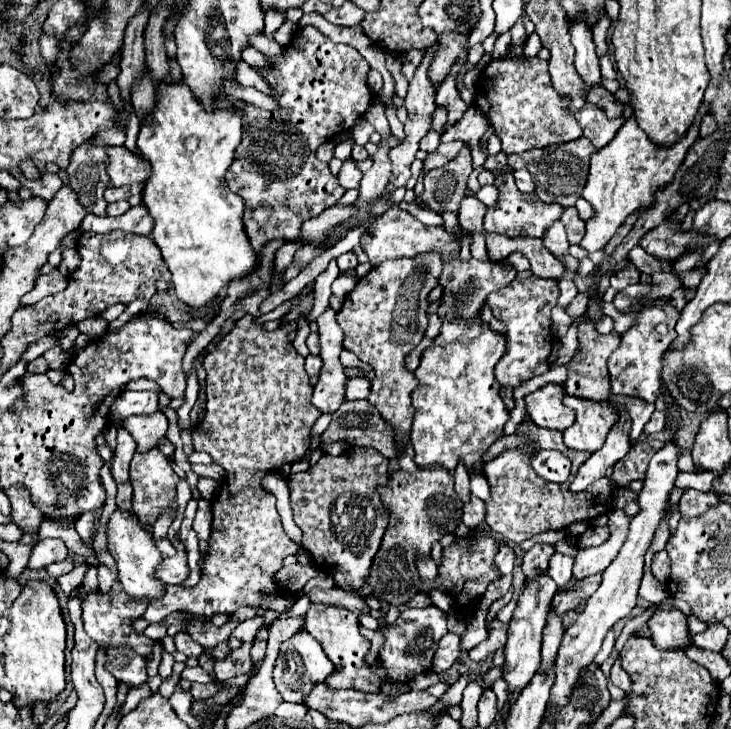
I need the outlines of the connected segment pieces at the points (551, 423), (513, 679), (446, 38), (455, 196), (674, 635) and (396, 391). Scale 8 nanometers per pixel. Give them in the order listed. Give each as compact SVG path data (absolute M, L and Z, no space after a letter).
M546 384L536 392L524 398L530 420L540 428L550 428L564 432L570 424L574 424L574 412L562 404L562 386Z
M542 574L536 580L528 580L524 592L518 598L518 606L512 614L510 628L508 628L508 642L504 646L506 662L504 662L504 668L502 668L502 678L508 684L508 710L518 700L522 688L532 680L532 676L540 668L542 628L544 628L546 614L550 610L550 602L552 602L552 596L556 594L556 590L558 590L558 586L554 584L554 580L550 580L546 574Z
M444 32L438 36L438 48L428 68L428 78L434 88L440 88L440 84L446 80L456 62L466 60L468 36L470 34L456 34L456 32Z
M464 146L448 164L424 174L424 194L418 202L426 202L434 212L458 212L470 174L472 156L468 146Z
M668 602L656 606L654 614L648 618L648 628L652 644L656 648L668 650L668 648L684 648L686 644L690 644L686 616Z
M434 254L418 256L418 260L382 262L358 280L336 314L338 324L344 330L344 348L354 352L360 362L370 364L376 374L370 382L370 396L366 400L374 404L392 424L398 446L408 440L414 416L414 408L410 408L410 392L418 386L414 374L402 368L402 360L422 340L422 332L428 324L428 294L438 284L438 276L442 272L440 268L442 262Z

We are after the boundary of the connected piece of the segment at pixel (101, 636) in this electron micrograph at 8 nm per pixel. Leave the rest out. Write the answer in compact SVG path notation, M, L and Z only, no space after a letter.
M112 584L108 592L90 592L90 594L84 594L82 598L82 622L84 622L84 630L86 634L96 640L98 646L106 646L112 648L112 646L130 646L134 648L138 654L142 656L148 656L152 652L152 640L144 634L138 634L134 628L132 628L132 618L140 618L144 614L148 606L148 600L146 598L132 598L124 592L122 584Z

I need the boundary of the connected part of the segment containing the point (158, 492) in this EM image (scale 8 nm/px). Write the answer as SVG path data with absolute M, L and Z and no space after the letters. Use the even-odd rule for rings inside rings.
M150 448L148 452L136 452L134 454L134 458L130 462L130 484L132 484L134 514L138 516L138 520L144 526L152 526L162 516L162 512L166 512L168 508L174 508L174 516L176 516L176 508L178 508L178 504L176 504L178 476L170 468L170 464L166 462L166 456L158 448Z

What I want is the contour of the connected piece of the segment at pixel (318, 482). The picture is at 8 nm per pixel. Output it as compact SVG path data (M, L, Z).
M348 448L340 456L322 456L316 464L312 464L306 472L290 474L288 476L288 488L290 488L290 506L294 514L296 526L302 530L302 546L310 552L314 564L328 572L336 586L344 592L356 592L364 586L364 580L370 574L372 560L376 552L380 550L382 536L388 526L388 510L384 508L378 486L386 484L388 472L388 460L374 448Z

